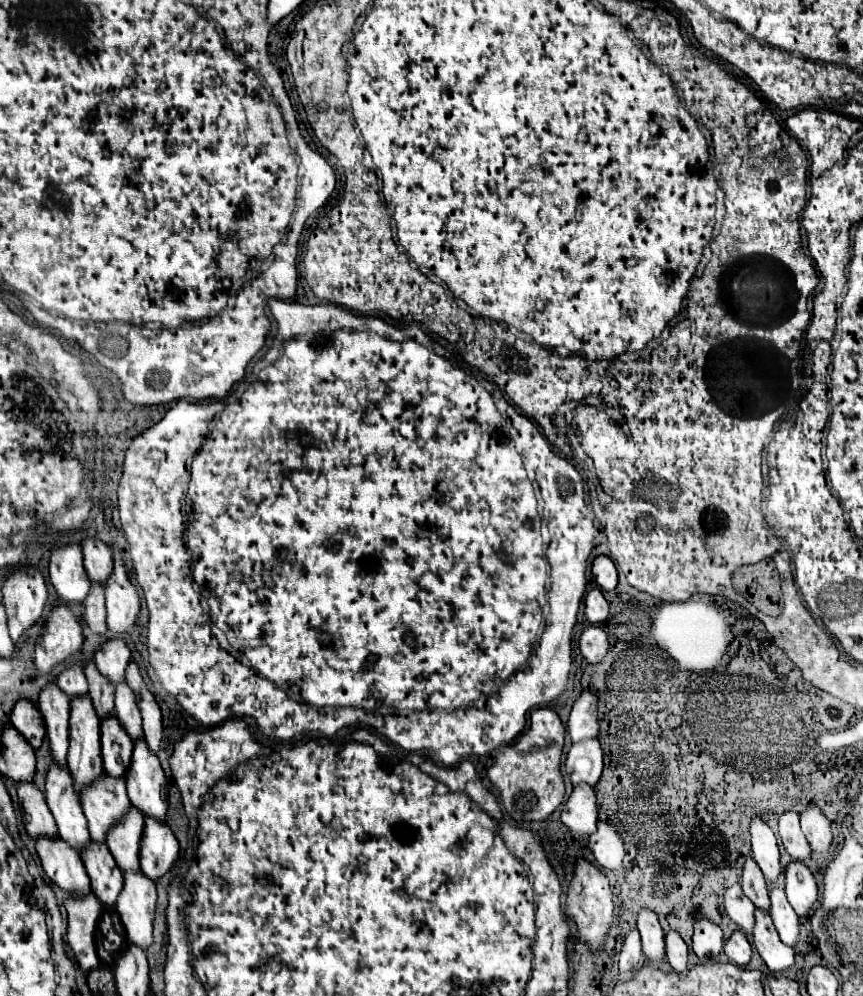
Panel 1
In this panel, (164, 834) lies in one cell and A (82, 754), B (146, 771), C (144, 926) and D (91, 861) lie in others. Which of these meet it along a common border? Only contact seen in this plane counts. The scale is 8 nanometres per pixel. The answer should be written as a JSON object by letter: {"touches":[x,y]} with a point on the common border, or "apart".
{"A":"apart","B":{"touches":[154,816]},"C":{"touches":[147,876]},"D":"apart"}

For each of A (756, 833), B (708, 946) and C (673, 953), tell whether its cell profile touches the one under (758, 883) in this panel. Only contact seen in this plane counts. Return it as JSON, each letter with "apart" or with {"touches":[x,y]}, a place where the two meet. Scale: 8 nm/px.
{"A":{"touches":[760,869]},"B":"apart","C":"apart"}

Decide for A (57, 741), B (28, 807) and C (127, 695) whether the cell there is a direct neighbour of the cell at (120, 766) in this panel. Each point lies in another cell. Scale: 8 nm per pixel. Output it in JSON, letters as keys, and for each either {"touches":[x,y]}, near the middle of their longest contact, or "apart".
{"A":"apart","B":"apart","C":{"touches":[123,726]}}

